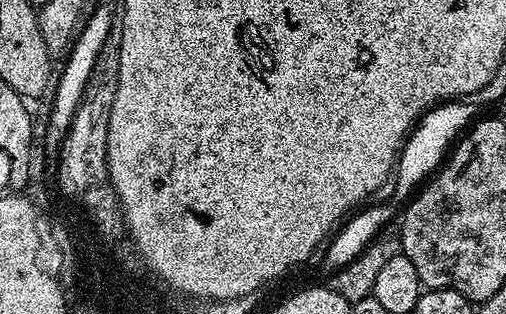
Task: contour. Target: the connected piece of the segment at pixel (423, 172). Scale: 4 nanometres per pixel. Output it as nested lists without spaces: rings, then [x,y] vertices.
[[[466,100],[447,101],[429,109],[417,121],[412,132],[405,139],[404,147],[401,148],[397,157],[397,165],[392,180],[396,199],[401,200],[401,202],[407,201],[413,195],[415,188],[432,174],[430,172],[439,169],[453,144],[475,117],[474,108],[468,103],[470,102]]]

